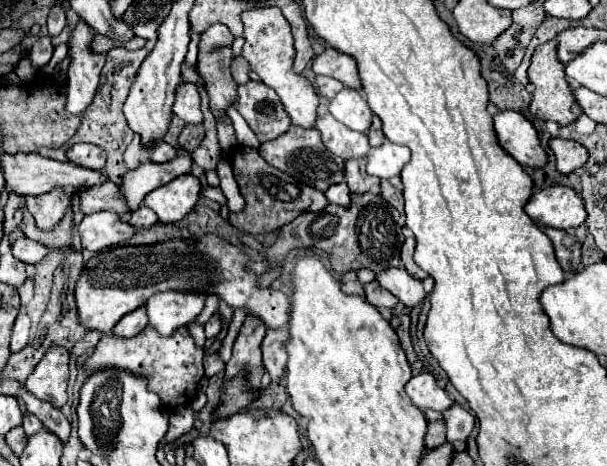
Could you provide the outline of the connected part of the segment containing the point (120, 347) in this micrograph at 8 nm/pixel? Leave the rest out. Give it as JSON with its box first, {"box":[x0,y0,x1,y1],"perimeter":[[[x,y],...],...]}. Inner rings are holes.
{"box":[85,326,203,408],"perimeter":[[[147,326],[141,334],[137,334],[137,338],[117,338],[115,334],[103,336],[93,356],[85,362],[85,370],[91,374],[101,368],[125,368],[141,374],[149,380],[149,390],[157,392],[167,408],[175,408],[177,404],[187,404],[195,398],[199,380],[203,378],[203,354],[203,348],[193,342],[185,326],[169,338],[161,338],[157,330]]]}

